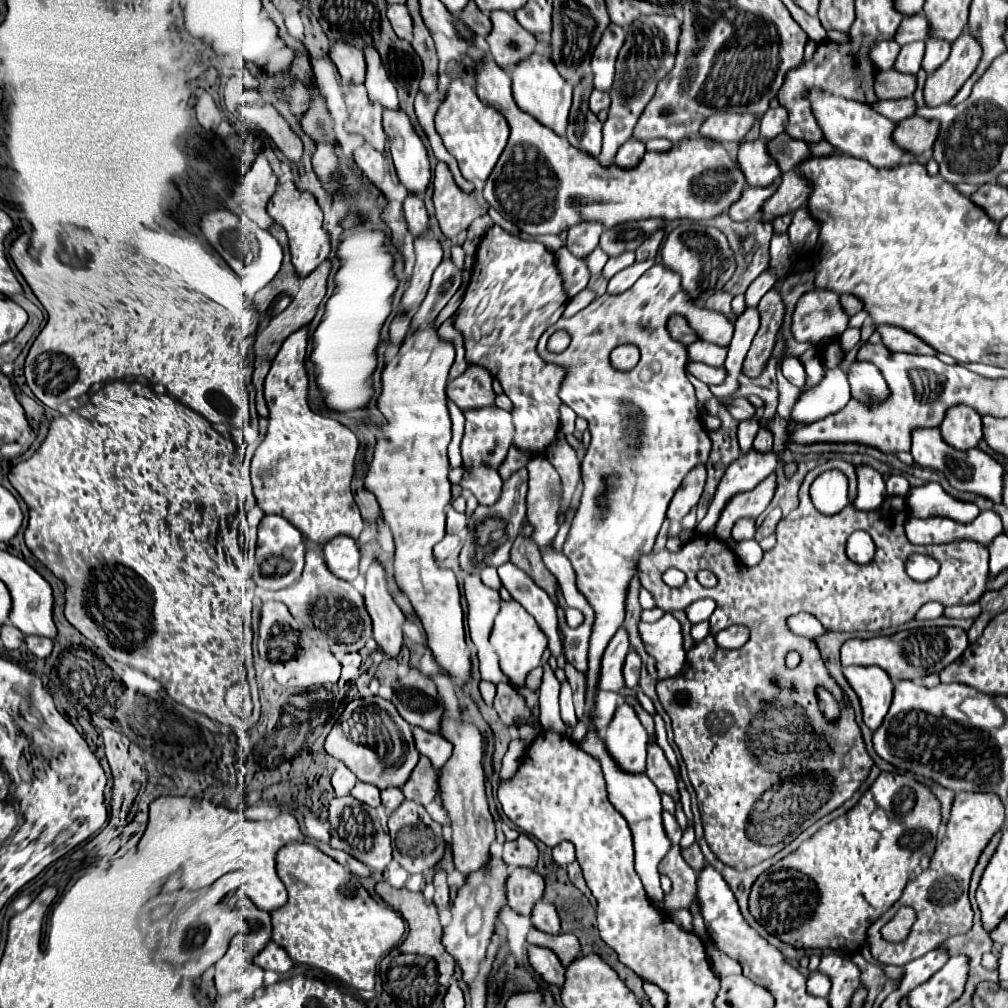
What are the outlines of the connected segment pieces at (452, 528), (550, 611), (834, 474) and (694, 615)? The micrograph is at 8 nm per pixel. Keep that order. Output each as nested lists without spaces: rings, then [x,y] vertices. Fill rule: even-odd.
[[[448,508],[448,520],[446,520],[446,532],[448,534],[458,534],[460,530],[464,530],[468,524],[466,514],[456,512],[454,508]]]
[[[512,562],[502,564],[498,568],[498,576],[504,588],[510,592],[510,596],[516,598],[526,608],[526,612],[536,618],[538,626],[548,636],[548,648],[552,656],[558,658],[562,654],[562,640],[558,632],[556,604],[552,602],[552,598],[540,586],[536,586],[536,582],[526,572],[522,572]]]
[[[840,470],[820,474],[810,486],[810,496],[818,512],[836,514],[848,504],[848,480]]]
[[[702,598],[702,600],[696,600],[694,604],[690,604],[686,608],[686,614],[692,624],[698,624],[698,622],[708,620],[712,616],[714,608],[716,608],[716,602],[712,598]]]

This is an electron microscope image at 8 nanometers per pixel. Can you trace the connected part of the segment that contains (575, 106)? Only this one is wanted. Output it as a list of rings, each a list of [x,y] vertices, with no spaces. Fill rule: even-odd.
[[[592,74],[582,78],[580,84],[574,86],[574,100],[570,108],[566,136],[572,142],[572,146],[578,146],[580,150],[586,150],[596,156],[602,146],[602,122],[588,108],[588,98],[592,90],[594,90]]]

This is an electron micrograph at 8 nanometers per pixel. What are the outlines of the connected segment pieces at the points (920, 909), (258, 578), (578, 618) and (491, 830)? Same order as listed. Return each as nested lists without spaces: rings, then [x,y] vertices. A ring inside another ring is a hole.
[[[956,792],[950,818],[946,824],[946,836],[942,844],[932,854],[930,866],[916,876],[916,880],[908,882],[902,898],[882,914],[872,926],[876,926],[876,960],[882,964],[898,964],[904,966],[930,950],[934,950],[948,936],[968,932],[973,925],[974,912],[968,902],[968,884],[970,874],[976,866],[976,860],[988,840],[1002,828],[1004,824],[1004,806],[996,794],[972,794],[972,792]],[[900,906],[912,906],[916,910],[916,922],[906,940],[894,944],[886,942],[880,936],[880,928],[896,914]]]
[[[264,516],[258,526],[258,546],[256,546],[256,566],[254,566],[254,582],[264,590],[282,590],[294,584],[302,576],[304,568],[306,542],[300,530],[296,530],[282,516]]]
[[[557,584],[556,589],[557,589],[556,590],[557,600],[558,600],[558,603],[563,607],[565,611],[565,617],[566,617],[566,620],[568,620],[568,626],[570,626],[570,628],[576,628],[576,626],[580,626],[580,624],[584,622],[584,614],[582,614],[580,610],[576,610],[576,608],[568,608],[561,594],[562,592],[560,590],[559,584]]]
[[[448,712],[440,724],[440,736],[450,740],[454,752],[450,760],[438,772],[438,800],[448,812],[450,828],[452,828],[452,854],[454,866],[458,872],[468,878],[476,870],[484,870],[490,866],[490,846],[496,840],[496,824],[488,810],[486,788],[484,788],[484,738],[480,730],[462,720],[454,720]]]

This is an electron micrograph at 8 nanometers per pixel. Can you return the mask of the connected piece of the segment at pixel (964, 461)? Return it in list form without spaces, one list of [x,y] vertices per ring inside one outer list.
[[[918,428],[912,432],[912,456],[914,456],[916,464],[940,470],[956,490],[972,492],[972,494],[992,500],[994,504],[1002,504],[1006,470],[990,454],[986,454],[978,448],[966,450],[966,452],[956,452],[954,448],[946,446],[946,442],[942,442],[938,428]]]

